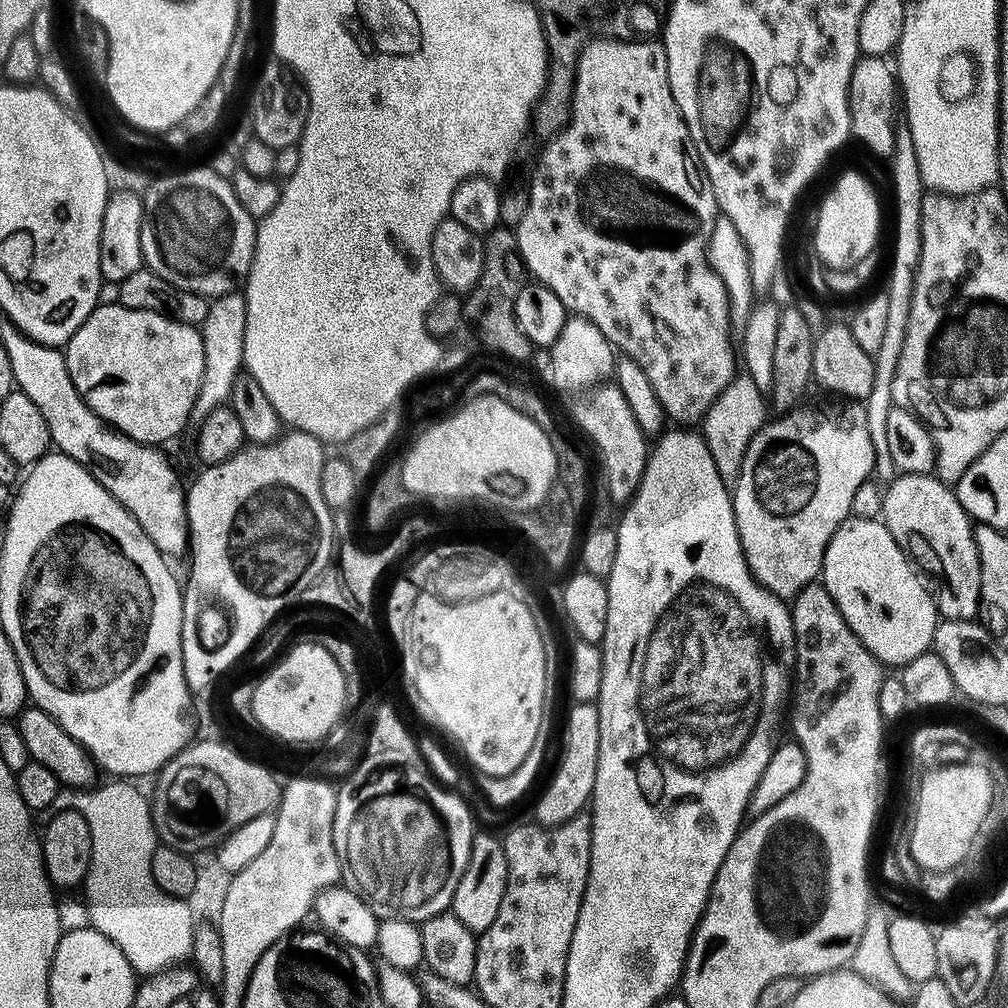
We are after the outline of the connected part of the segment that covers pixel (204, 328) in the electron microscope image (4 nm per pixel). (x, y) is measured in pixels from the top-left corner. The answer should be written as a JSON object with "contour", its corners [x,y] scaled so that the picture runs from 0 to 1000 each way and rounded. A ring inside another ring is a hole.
{"contour":[[[231,288],[223,294],[215,294],[207,301],[204,315],[196,323],[200,335],[200,379],[196,395],[190,404],[189,416],[203,417],[208,407],[227,400],[229,385],[242,360],[242,336],[244,335],[244,300],[241,289]]]}

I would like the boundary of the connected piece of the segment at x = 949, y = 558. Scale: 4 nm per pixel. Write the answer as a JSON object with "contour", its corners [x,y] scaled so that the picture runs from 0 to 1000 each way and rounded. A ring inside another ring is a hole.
{"contour":[[[895,468],[880,477],[876,489],[877,497],[873,507],[875,519],[881,523],[883,530],[891,538],[891,542],[900,548],[906,561],[923,576],[927,584],[930,608],[938,615],[968,615],[974,603],[972,598],[972,551],[968,545],[965,517],[960,508],[954,506],[947,487],[928,471],[919,468],[915,470]]]}

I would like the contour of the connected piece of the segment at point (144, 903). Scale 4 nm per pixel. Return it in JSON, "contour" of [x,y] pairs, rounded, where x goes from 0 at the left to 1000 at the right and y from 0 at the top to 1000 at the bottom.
{"contour":[[[111,776],[92,780],[74,787],[70,801],[85,812],[89,819],[91,850],[87,853],[87,863],[81,874],[83,888],[81,893],[86,898],[90,920],[95,921],[105,931],[109,931],[125,946],[125,954],[136,966],[153,965],[178,957],[186,953],[190,946],[190,928],[192,912],[187,902],[186,892],[167,889],[153,875],[149,855],[153,843],[157,840],[154,820],[151,817],[151,803],[146,789],[143,790],[131,776]]]}

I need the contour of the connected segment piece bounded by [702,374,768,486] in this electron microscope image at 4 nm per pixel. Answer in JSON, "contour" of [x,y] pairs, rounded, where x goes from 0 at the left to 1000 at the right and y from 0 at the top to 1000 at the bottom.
{"contour":[[[734,371],[722,381],[720,387],[714,389],[712,395],[702,405],[696,418],[696,432],[698,438],[701,438],[705,454],[712,464],[713,472],[720,481],[729,481],[740,443],[752,426],[760,419],[762,411],[760,411],[758,401],[761,407],[757,386],[749,383],[748,377],[740,371]]]}

